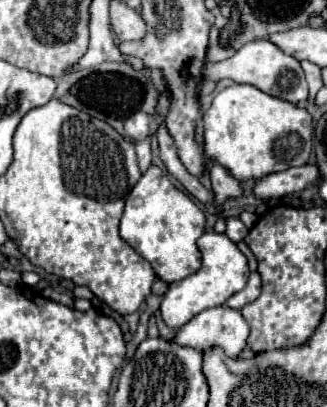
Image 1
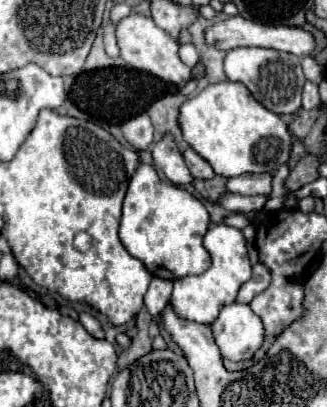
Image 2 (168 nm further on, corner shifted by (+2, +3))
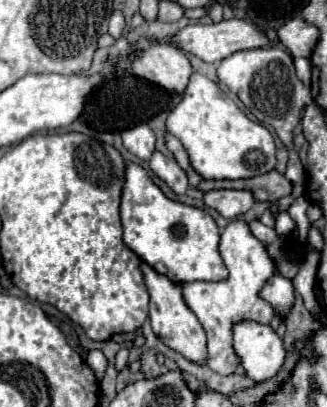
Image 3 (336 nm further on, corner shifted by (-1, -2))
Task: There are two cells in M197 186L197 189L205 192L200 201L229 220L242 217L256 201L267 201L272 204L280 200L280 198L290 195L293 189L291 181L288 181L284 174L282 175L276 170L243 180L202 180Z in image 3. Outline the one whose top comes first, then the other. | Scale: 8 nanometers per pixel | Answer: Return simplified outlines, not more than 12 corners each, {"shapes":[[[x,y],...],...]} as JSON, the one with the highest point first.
{"shapes":[[[276,170],[243,180],[202,180],[202,192],[245,190],[270,204],[290,195],[291,181]],[[207,191],[200,201],[229,220],[255,203],[249,192]]]}

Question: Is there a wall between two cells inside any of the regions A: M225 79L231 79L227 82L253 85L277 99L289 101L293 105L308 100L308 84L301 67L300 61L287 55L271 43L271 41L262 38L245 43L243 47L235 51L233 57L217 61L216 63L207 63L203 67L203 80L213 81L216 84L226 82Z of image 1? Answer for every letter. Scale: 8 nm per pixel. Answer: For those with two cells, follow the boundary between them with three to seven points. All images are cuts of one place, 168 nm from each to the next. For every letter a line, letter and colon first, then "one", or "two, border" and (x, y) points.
A: one

